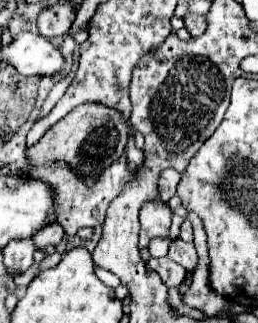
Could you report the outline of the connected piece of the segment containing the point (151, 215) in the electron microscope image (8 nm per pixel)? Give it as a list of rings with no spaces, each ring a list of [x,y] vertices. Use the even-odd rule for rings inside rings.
[[[162,200],[144,202],[140,210],[140,248],[146,248],[152,238],[166,236],[172,220],[172,210]]]

